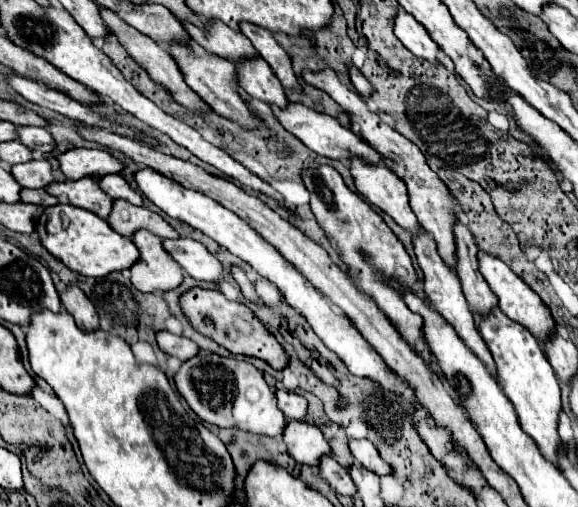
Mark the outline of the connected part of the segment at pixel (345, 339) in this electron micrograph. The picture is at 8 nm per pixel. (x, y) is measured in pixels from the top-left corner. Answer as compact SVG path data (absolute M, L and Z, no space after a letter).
M138 168L134 172L134 180L140 188L140 192L152 202L156 204L162 212L166 212L170 218L176 218L176 220L182 220L186 224L190 224L192 228L204 232L206 236L210 236L214 242L218 242L220 246L228 248L232 254L236 254L238 258L242 258L244 262L248 262L258 274L270 278L278 288L280 292L286 296L286 302L296 308L302 316L306 316L306 320L310 322L310 326L314 328L314 332L320 336L320 340L332 350L336 352L346 368L354 374L354 376L366 376L370 380L376 380L382 388L386 390L392 390L392 392L398 392L398 394L404 394L404 390L408 388L408 384L396 376L396 380L390 380L388 378L388 372L386 372L386 366L382 364L382 360L370 350L370 346L366 344L366 340L362 340L362 336L358 334L358 330L354 328L354 324L348 320L348 316L344 312L340 312L338 308L332 306L330 300L322 298L322 294L296 270L292 268L284 258L282 254L270 246L266 240L262 240L262 236L250 228L240 216L236 216L234 212L230 212L228 208L224 208L222 204L218 204L216 200L212 200L210 196L202 194L202 192L196 192L196 190L190 190L190 188L184 188L182 184L162 176L160 172L154 172L152 168Z

